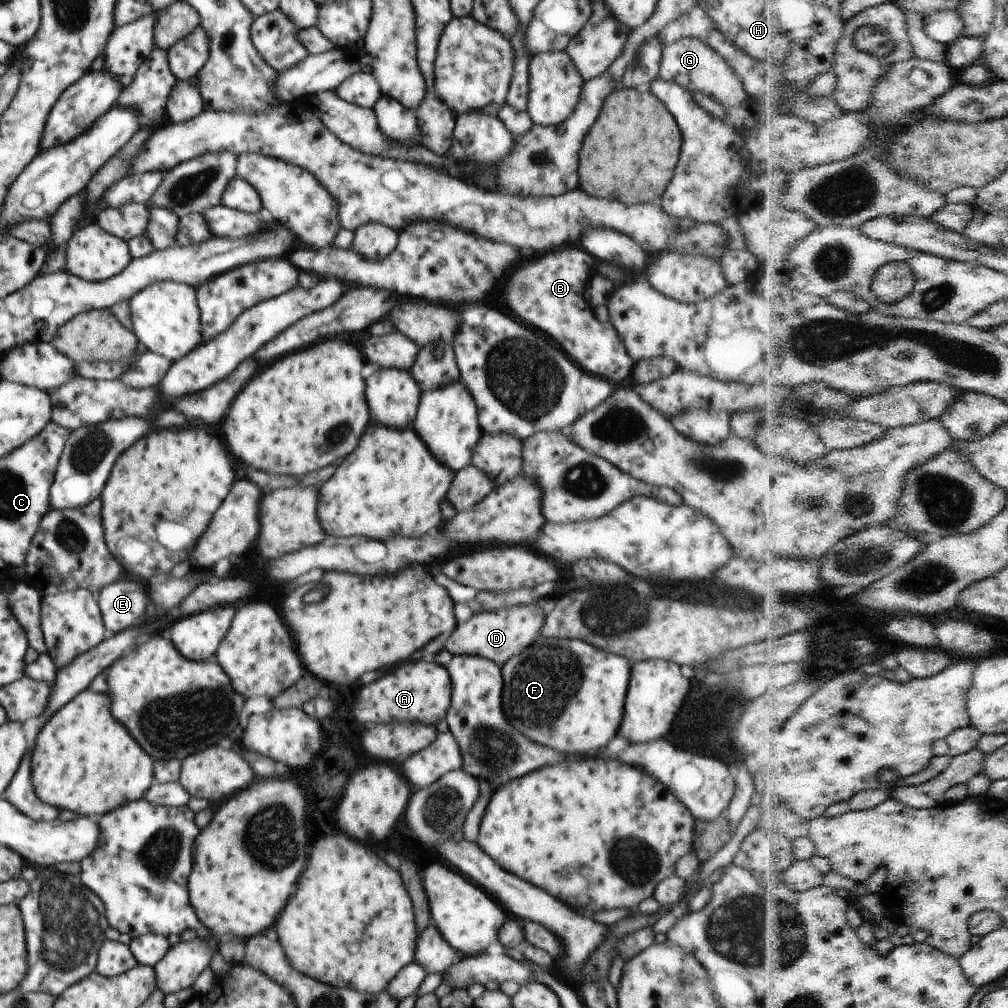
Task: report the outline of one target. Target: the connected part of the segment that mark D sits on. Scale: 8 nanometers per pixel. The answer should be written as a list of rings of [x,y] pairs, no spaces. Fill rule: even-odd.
[[[538,604],[512,605],[497,611],[476,613],[465,624],[453,629],[446,642],[446,650],[452,656],[476,655],[502,666],[508,659],[524,652],[524,648],[536,642],[544,623],[545,615]]]

